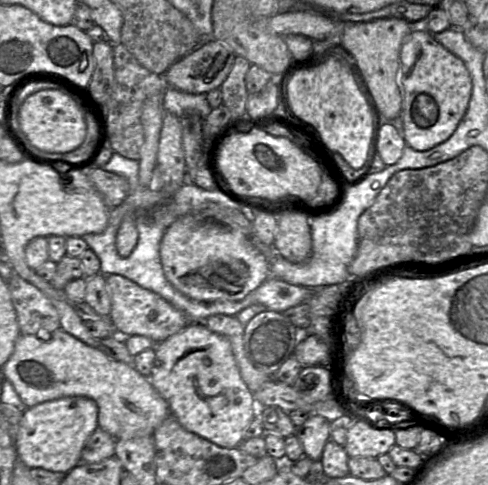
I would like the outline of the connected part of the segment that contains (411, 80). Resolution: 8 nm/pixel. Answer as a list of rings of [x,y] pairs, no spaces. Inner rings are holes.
[[[417,22],[417,25],[418,29],[414,29],[408,34],[408,36],[402,43],[400,50],[400,85],[402,89],[401,116],[403,121],[404,139],[406,141],[406,144],[417,151],[426,151],[446,141],[456,130],[458,124],[462,120],[468,108],[468,104],[472,94],[472,79],[466,65],[459,57],[454,55],[443,45],[441,45],[438,41],[436,41],[434,35],[423,27],[423,22]]]

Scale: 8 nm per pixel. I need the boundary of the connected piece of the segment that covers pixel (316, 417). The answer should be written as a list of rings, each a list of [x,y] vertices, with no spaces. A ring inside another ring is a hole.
[[[314,413],[297,428],[296,435],[305,456],[314,461],[320,461],[324,446],[330,439],[330,422],[325,416]]]

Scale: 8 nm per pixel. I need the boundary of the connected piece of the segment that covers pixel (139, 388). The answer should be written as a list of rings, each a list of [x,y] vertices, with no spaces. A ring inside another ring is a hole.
[[[61,328],[48,338],[21,334],[15,343],[13,354],[3,365],[2,371],[26,407],[68,396],[93,399],[98,406],[98,427],[108,432],[115,440],[153,436],[160,424],[171,415],[167,401],[156,391],[149,378],[140,374],[134,366],[115,360]]]

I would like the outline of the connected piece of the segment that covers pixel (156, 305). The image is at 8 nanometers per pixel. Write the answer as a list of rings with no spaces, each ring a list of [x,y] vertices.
[[[108,275],[106,283],[112,304],[110,320],[122,337],[141,335],[150,338],[155,343],[160,343],[190,324],[189,318],[183,312],[160,295],[139,286],[122,275]]]

